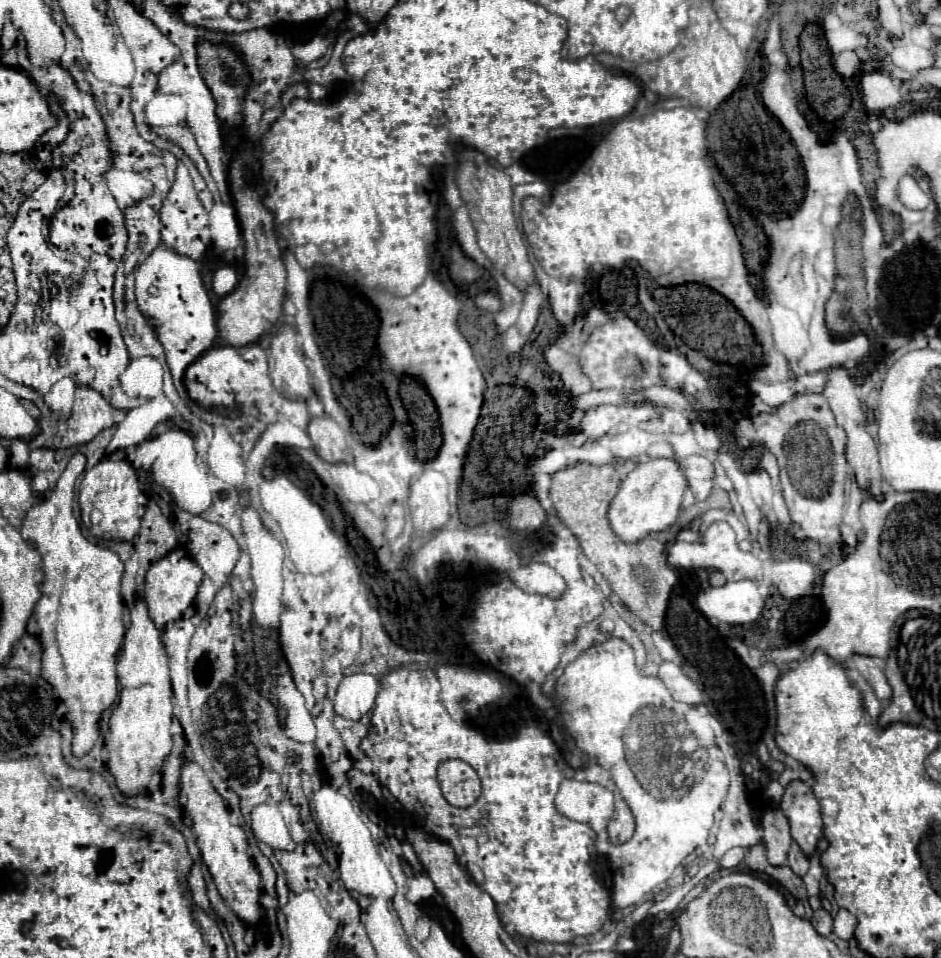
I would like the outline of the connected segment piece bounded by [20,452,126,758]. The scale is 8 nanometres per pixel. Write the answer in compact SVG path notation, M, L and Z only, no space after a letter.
M76 452L54 490L48 497L39 499L20 524L22 536L38 548L42 572L46 574L42 596L34 608L40 626L40 642L44 646L42 674L68 706L68 718L74 726L72 746L78 758L95 745L100 714L116 700L116 660L126 630L122 622L124 600L120 594L122 560L112 548L86 538L74 514L75 483L85 468L86 456Z

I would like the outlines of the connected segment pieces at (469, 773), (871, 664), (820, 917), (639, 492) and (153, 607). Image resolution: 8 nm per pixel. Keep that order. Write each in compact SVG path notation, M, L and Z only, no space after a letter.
M462 760L444 762L438 768L438 784L446 802L456 808L468 808L482 796L478 772Z
M858 656L858 658L852 658L850 666L868 682L868 686L872 688L878 700L884 700L884 702L892 700L892 688L884 676L884 668L886 668L884 660Z
M820 908L820 910L816 910L814 912L814 916L812 916L812 926L814 926L814 930L820 934L820 936L828 936L832 930L832 916L824 910L824 908Z
M658 458L638 464L620 482L620 490L608 508L608 522L616 538L624 544L638 544L650 534L668 530L672 524L676 524L684 488L686 488L684 474L676 468L674 462Z
M170 552L162 556L148 568L144 600L148 604L150 618L154 620L158 628L164 628L164 624L178 620L184 614L184 610L194 602L198 588L202 584L202 578L204 578L202 568L194 562L194 558L190 558L188 554L178 554L178 552Z

